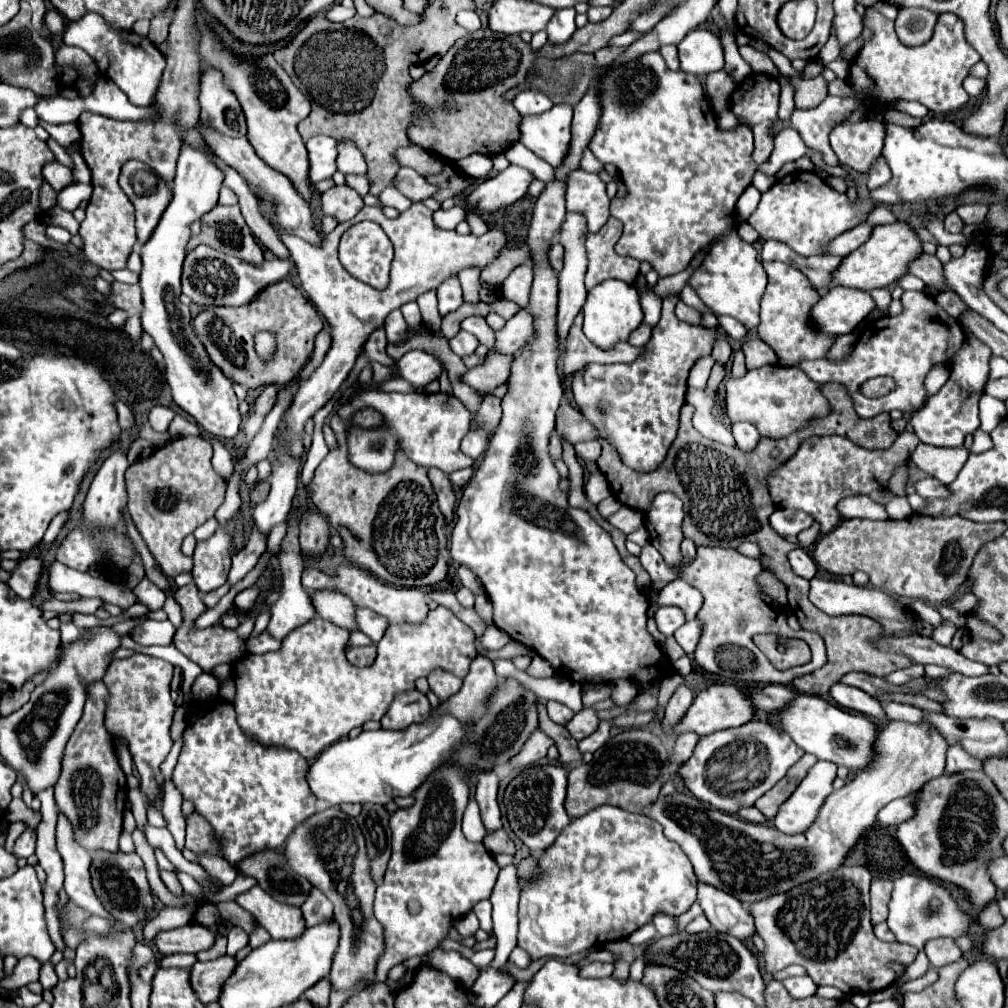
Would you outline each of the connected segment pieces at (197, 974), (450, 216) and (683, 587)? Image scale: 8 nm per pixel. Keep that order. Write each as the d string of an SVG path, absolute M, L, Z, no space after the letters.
M221 956L217 960L209 960L209 962L195 962L191 972L191 988L197 994L197 998L203 1004L211 1004L217 1002L217 996L221 992L221 980L225 980L225 976L229 976L235 968L235 958L231 956Z
M455 205L451 209L439 209L433 214L435 224L446 230L453 230L459 222L465 219L465 209L462 205Z
M673 580L661 592L657 592L657 596L651 596L651 602L657 608L661 606L681 608L685 614L685 620L693 620L693 616L701 608L701 600L703 600L701 592L683 580Z

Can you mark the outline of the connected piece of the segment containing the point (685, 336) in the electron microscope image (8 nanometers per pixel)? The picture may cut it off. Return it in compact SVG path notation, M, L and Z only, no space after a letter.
M669 294L663 298L663 312L659 324L653 328L653 336L649 344L645 346L645 356L641 360L635 360L633 364L587 364L585 368L577 370L573 374L573 394L575 402L579 406L579 412L595 424L601 438L607 438L619 452L621 460L639 472L651 472L661 464L665 458L665 452L669 450L669 444L677 436L679 428L679 410L685 402L685 390L687 390L687 374L689 368L695 364L697 358L705 356L713 348L713 340L717 336L727 336L721 328L709 328L703 326L691 326L675 316L675 304L679 302L677 294Z

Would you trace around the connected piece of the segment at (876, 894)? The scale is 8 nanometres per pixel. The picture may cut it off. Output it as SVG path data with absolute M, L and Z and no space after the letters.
M874 878L870 885L870 913L873 924L885 920L885 912L887 912L889 896L891 896L891 880Z

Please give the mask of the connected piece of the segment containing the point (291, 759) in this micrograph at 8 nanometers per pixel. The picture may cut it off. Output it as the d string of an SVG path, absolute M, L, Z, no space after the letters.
M213 698L209 702L189 704L187 728L183 732L183 748L171 780L181 792L183 800L193 802L197 814L201 814L213 826L213 834L221 842L219 850L223 858L227 858L231 866L239 866L241 860L257 852L281 848L289 832L293 832L293 828L301 824L301 820L317 812L317 798L311 794L305 782L307 768L309 762L299 752L285 746L265 746L253 736L245 734L243 728L237 724L233 704L223 698Z

